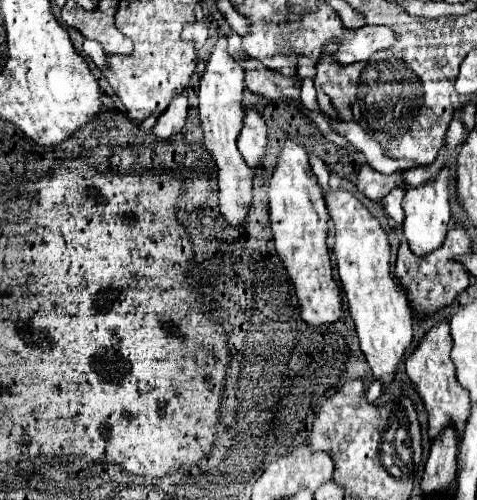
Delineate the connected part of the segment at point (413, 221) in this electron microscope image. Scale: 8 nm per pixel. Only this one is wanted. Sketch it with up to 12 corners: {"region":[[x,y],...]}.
{"region":[[450,169],[402,199],[416,255],[438,249],[450,221]]}

